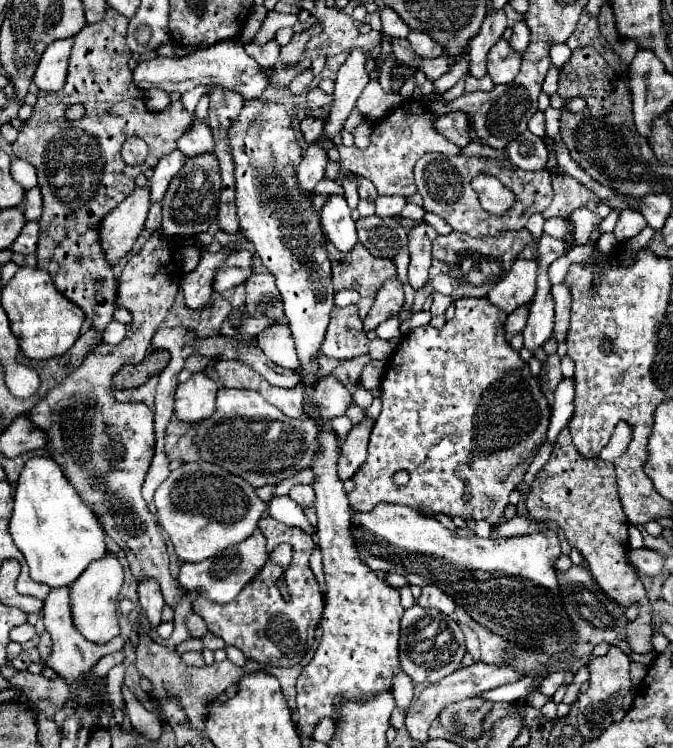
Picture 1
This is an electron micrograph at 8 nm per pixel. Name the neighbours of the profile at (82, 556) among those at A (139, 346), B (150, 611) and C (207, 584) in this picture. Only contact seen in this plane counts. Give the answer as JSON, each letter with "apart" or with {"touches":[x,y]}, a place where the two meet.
{"A":{"touches":[79,495]},"B":"apart","C":"apart"}

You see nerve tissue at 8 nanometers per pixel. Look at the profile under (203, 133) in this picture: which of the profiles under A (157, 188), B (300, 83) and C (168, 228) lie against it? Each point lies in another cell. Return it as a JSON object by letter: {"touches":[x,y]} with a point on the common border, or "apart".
{"A":{"touches":[181,152]},"B":"apart","C":{"touches":[199,153]}}

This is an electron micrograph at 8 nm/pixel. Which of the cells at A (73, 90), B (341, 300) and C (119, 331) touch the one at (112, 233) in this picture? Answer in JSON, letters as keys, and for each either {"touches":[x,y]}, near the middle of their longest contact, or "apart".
{"A":{"touches":[100,225]},"B":"apart","C":"apart"}

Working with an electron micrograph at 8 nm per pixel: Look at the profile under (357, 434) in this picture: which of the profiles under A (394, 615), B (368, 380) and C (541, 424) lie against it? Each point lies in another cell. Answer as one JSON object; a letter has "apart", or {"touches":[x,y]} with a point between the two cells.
{"A":{"touches":[336,465]},"B":"apart","C":{"touches":[366,450]}}

